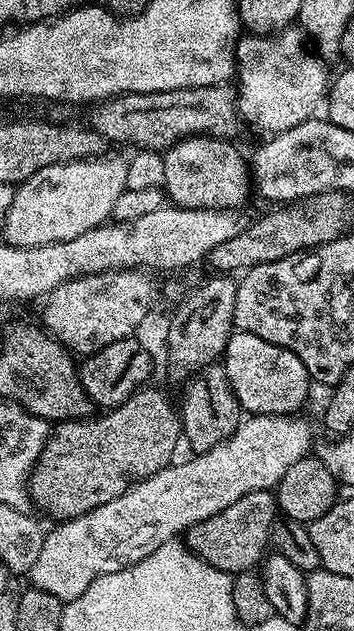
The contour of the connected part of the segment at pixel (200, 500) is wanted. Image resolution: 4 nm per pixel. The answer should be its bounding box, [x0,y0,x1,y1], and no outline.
[29,413,311,601]

